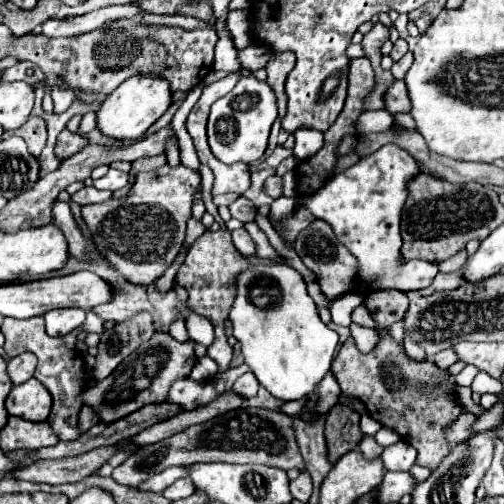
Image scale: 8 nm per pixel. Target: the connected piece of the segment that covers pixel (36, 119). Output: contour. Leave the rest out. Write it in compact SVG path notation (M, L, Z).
M30 116L24 126L12 131L4 131L2 139L20 136L28 146L46 146L46 122L40 116Z

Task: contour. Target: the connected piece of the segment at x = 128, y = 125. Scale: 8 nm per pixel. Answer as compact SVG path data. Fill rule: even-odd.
M132 76L124 84L120 84L100 106L96 112L98 130L114 140L136 140L144 136L144 132L166 112L172 102L172 92L164 78L152 76Z

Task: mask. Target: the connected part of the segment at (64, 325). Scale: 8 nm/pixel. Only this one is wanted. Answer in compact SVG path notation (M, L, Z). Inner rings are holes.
M80 308L50 310L48 314L44 314L44 320L46 320L46 332L50 336L64 336L82 326L82 322L86 320L86 312Z

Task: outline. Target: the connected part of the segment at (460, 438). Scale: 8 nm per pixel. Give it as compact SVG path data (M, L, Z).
M462 412L452 424L444 426L444 438L454 444L454 442L464 442L464 438L470 434L470 424L476 420L474 414Z

